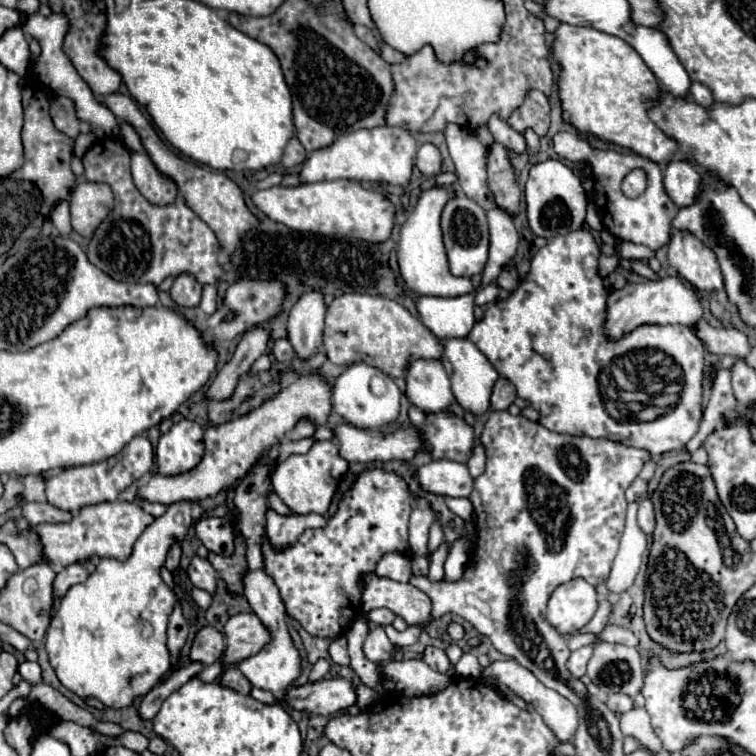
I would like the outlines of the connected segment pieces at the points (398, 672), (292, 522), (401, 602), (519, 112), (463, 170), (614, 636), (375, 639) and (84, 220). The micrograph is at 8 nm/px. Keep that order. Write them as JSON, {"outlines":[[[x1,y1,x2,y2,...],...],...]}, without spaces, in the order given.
{"outlines":[[[409,659,409,661,391,661,387,665,379,665,381,673,387,675,399,693,407,697,415,695,431,695,449,685,449,677,431,669,421,659]],[[267,511,267,525,265,533,275,547,287,547,293,545,299,535,309,527,325,527,323,515,279,515,275,511]],[[367,575,365,583,367,589,363,589,361,597,365,613,377,607,387,607,403,617,407,625,429,625,433,621,431,599,411,583,403,585,377,575]],[[529,91,523,105,513,111,509,117,509,127,515,127,521,135,527,129,533,129,539,137,545,137,549,131,549,101,541,91]],[[453,123,447,125,445,137,463,193,485,211,493,209,495,199,487,185,487,147,471,131]],[[607,625,601,633,597,633,593,645,601,643,601,641,607,641,607,643,623,643,623,645,637,645,637,639,635,639,635,635,631,631,621,629,621,627,613,627,613,625]],[[377,627,377,629,369,631,369,635,367,635,365,643,363,643,363,653,365,653,365,657,369,661,373,661,375,665,385,663,385,661,389,661,393,657,393,651,395,651,395,647,389,641,389,637,385,635,383,627]],[[79,183,71,191,71,223,73,231,83,237,91,237,95,227,109,215,113,207,113,191,107,183]]]}

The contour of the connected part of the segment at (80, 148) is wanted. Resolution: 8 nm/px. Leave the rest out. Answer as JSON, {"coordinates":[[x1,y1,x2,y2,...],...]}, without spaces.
{"coordinates":[[87,133,87,135,79,135,77,139,75,139,75,155,77,157,83,157,85,155,85,151,91,147,91,143,95,141,95,135,93,133]]}

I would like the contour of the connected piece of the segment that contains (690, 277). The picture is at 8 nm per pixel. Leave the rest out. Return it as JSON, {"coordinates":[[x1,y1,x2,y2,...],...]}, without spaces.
{"coordinates":[[673,231,667,259,677,275,697,291,713,293,723,289,723,275,719,271,715,253,703,247,695,235]]}

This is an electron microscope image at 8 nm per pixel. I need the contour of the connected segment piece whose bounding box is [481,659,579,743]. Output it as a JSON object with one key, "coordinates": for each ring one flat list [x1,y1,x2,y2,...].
{"coordinates":[[507,659,507,661,497,661,497,663,491,663,489,667,485,667,481,671,481,675,485,679,495,679,503,685,507,685,515,695,519,695,533,711,537,711,543,721,547,723,547,727,553,731,553,735,559,739,559,741,571,741,577,727,579,727,579,717,577,717,577,707,565,699,563,695,559,695,557,691,551,691,549,687,545,687,531,671,527,671,523,665,519,665,515,659]]}

